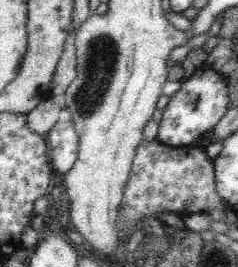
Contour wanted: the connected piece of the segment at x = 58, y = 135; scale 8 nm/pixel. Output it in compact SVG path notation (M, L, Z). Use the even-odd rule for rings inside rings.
M70 117L61 119L45 135L49 146L49 160L54 163L52 169L64 174L77 161L79 152L79 136Z

